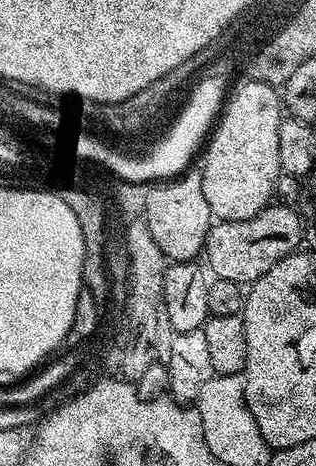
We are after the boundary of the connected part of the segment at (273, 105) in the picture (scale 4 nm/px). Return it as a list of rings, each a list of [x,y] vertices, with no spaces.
[[[243,80],[241,84],[238,90],[234,89],[229,94],[225,102],[212,130],[212,136],[204,149],[206,163],[200,167],[201,190],[204,191],[204,199],[208,202],[211,216],[221,221],[248,219],[266,208],[275,194],[275,184],[282,174],[278,156],[280,155],[280,127],[284,120],[284,106],[280,100],[279,90],[262,82]]]

